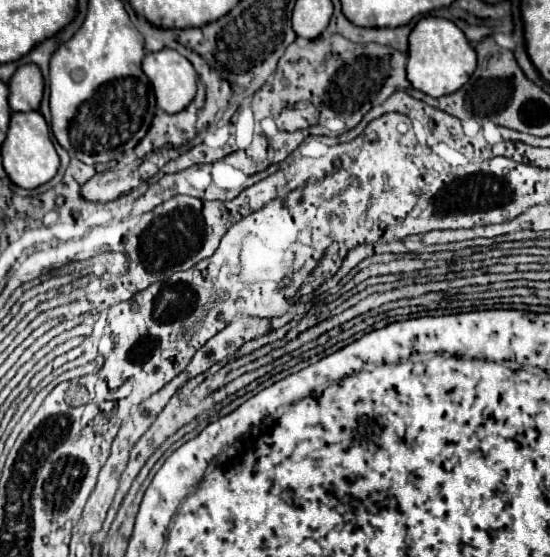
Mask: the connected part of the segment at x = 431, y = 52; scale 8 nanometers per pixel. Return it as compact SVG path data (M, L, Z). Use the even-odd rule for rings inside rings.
M425 16L417 22L417 26L409 36L409 62L407 62L407 80L411 82L413 88L433 98L441 98L457 92L463 84L467 84L475 68L477 68L477 54L471 48L465 34L451 20Z

